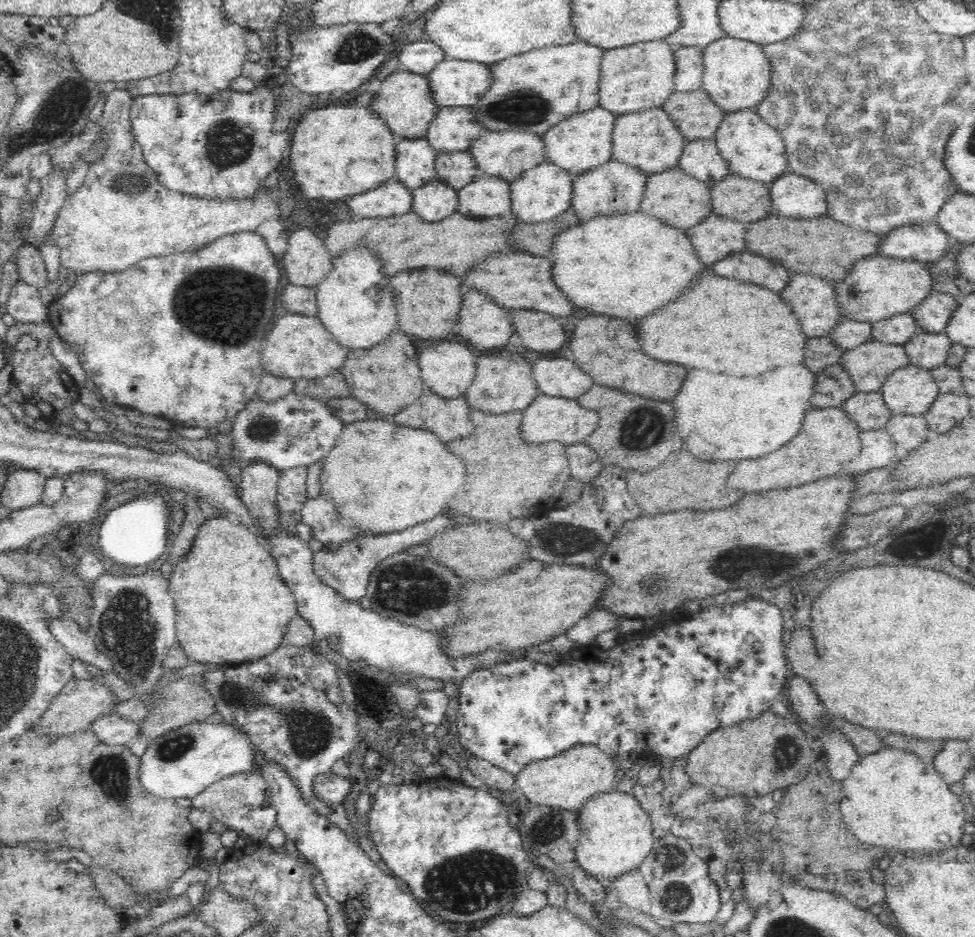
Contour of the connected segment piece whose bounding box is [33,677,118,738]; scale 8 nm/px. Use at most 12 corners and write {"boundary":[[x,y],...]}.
{"boundary":[[74,677],[33,726],[56,738],[86,730],[114,712],[100,680]]}

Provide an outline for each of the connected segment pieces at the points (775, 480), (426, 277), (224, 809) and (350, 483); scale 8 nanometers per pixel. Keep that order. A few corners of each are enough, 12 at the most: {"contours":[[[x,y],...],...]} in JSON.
{"contours":[[[842,407],[808,410],[794,440],[740,460],[742,492],[834,476],[860,455]],[[434,267],[390,280],[400,330],[452,332],[460,278]],[[223,778],[191,798],[214,820],[268,844],[277,826],[266,779]],[[344,425],[321,494],[360,535],[432,520],[464,464],[432,432]]]}

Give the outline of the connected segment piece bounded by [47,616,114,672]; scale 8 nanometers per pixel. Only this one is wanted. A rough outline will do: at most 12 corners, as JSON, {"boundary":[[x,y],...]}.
{"boundary":[[48,617],[52,636],[77,660],[114,672],[112,661],[78,624]]}

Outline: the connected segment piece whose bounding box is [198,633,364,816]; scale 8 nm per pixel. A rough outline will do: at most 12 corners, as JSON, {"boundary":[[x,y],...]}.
{"boundary":[[334,633],[198,677],[322,816],[313,780],[363,742]]}

